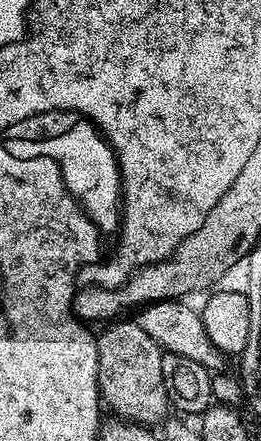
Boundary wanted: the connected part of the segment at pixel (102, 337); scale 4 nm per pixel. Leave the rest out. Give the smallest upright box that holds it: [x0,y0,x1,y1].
[97,319,171,425]

